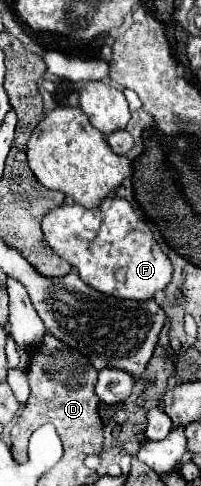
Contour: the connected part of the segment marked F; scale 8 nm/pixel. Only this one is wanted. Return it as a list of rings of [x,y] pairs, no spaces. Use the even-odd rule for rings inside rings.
[[[107,196],[91,210],[79,204],[63,204],[43,216],[41,230],[53,252],[67,260],[87,286],[103,294],[149,300],[157,290],[163,290],[173,276],[171,260],[153,238],[151,228],[125,198]]]

